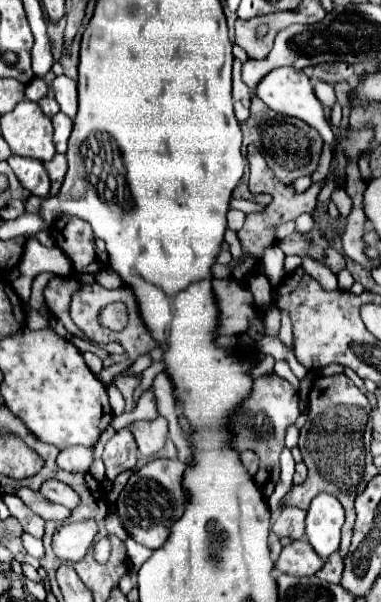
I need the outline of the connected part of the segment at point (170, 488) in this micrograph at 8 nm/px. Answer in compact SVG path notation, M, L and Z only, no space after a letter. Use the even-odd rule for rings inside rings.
M153 459L129 477L125 489L119 493L115 509L121 519L121 525L125 527L125 531L133 541L149 549L159 549L167 541L171 523L183 515L187 503L187 495L181 487L183 471L185 471L185 463L181 461Z

